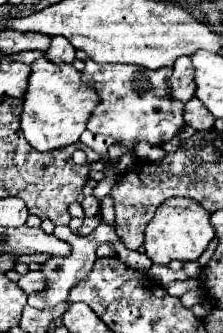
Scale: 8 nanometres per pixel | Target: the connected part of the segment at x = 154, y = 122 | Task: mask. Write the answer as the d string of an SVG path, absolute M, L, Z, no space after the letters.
M85 59L85 71L81 73L81 79L91 85L99 97L101 103L95 107L87 129L93 133L109 135L119 139L119 143L133 147L133 143L141 137L145 137L151 145L159 145L163 141L169 141L179 133L179 129L185 125L183 111L185 103L179 103L169 95L167 81L171 79L171 67L163 67L157 71L135 67L135 65L93 65L91 59Z

